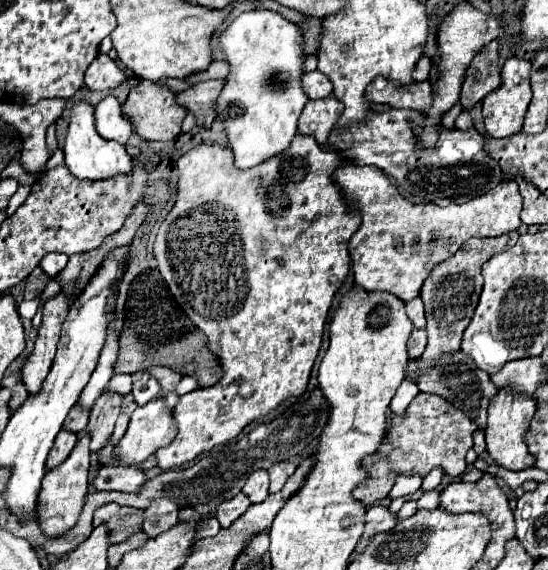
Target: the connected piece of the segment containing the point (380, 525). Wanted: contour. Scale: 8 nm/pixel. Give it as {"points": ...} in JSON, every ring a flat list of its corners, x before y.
{"points":[[373,506,367,510,365,516,365,534,359,540,359,546,355,552,361,552,365,548,365,542,369,542,371,534,379,534,385,530,391,530,397,524,397,514,393,514,387,506]]}

